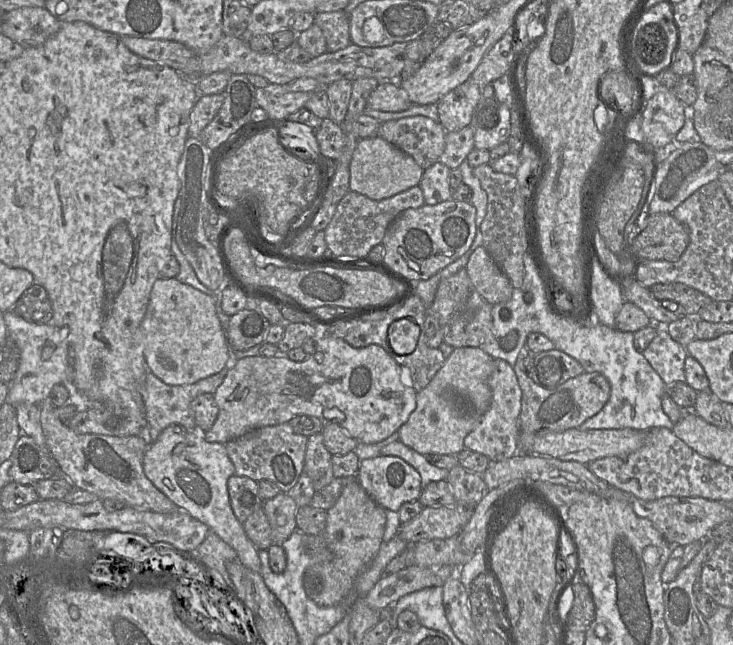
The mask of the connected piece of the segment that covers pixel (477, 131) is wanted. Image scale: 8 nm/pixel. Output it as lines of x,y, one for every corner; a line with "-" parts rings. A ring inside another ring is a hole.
481,94
470,127
474,132
474,148
490,151
508,140
511,129
510,109
495,98
483,97

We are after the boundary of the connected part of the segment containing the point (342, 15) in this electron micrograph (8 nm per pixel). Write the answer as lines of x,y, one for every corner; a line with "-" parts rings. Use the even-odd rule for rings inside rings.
345,11
316,13
314,24
325,36
327,52
341,50
351,43
349,15

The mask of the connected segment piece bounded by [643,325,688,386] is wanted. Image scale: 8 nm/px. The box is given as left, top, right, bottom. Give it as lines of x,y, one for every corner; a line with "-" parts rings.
657,325
657,334
643,355
667,386
686,380
686,347
675,341
664,326

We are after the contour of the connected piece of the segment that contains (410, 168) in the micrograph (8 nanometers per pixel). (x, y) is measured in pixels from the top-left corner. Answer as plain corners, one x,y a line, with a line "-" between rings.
378,136
358,141
349,170
350,191
373,200
390,198
411,187
418,186
424,172
410,155

